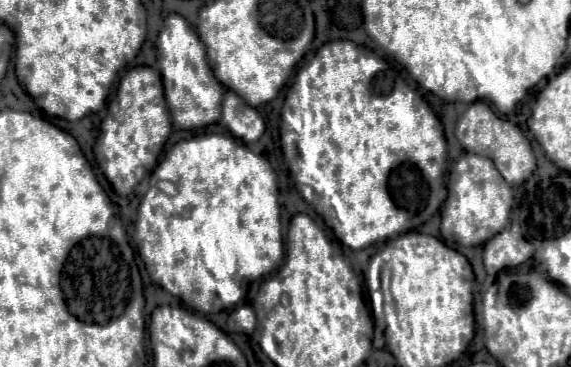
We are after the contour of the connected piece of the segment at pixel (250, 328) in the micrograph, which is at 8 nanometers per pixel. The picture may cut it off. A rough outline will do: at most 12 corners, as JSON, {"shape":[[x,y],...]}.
{"shape":[[249,304],[229,313],[226,331],[250,335],[256,315]]}

